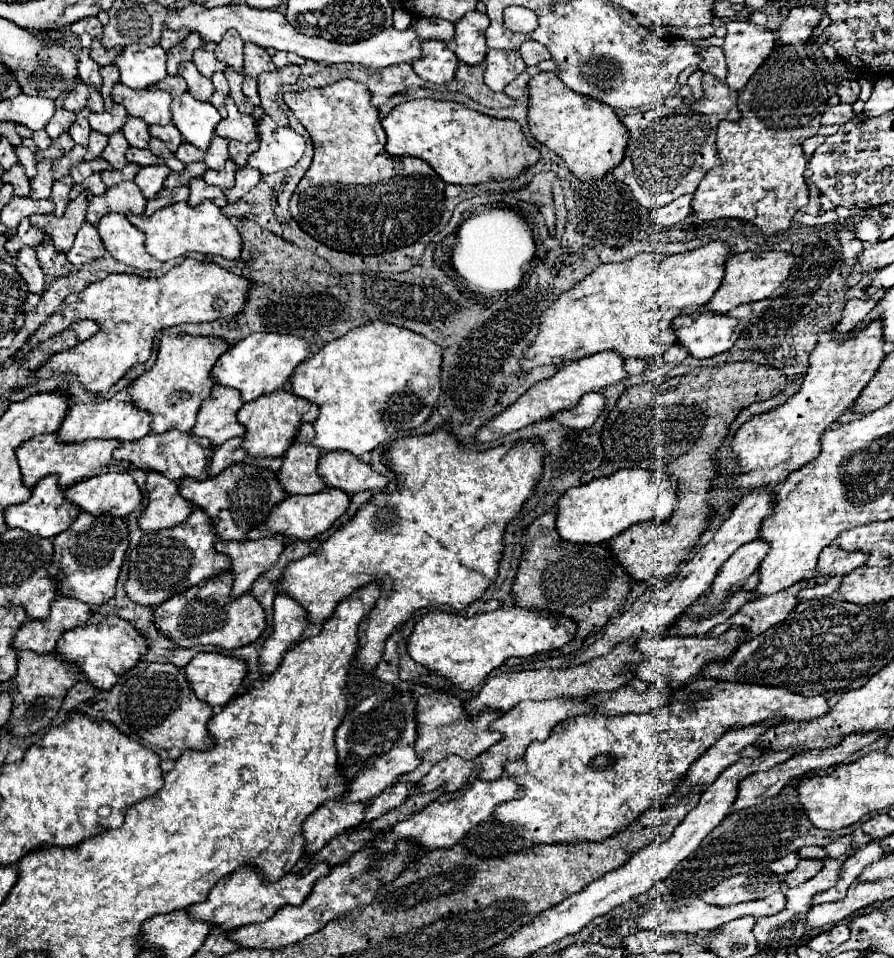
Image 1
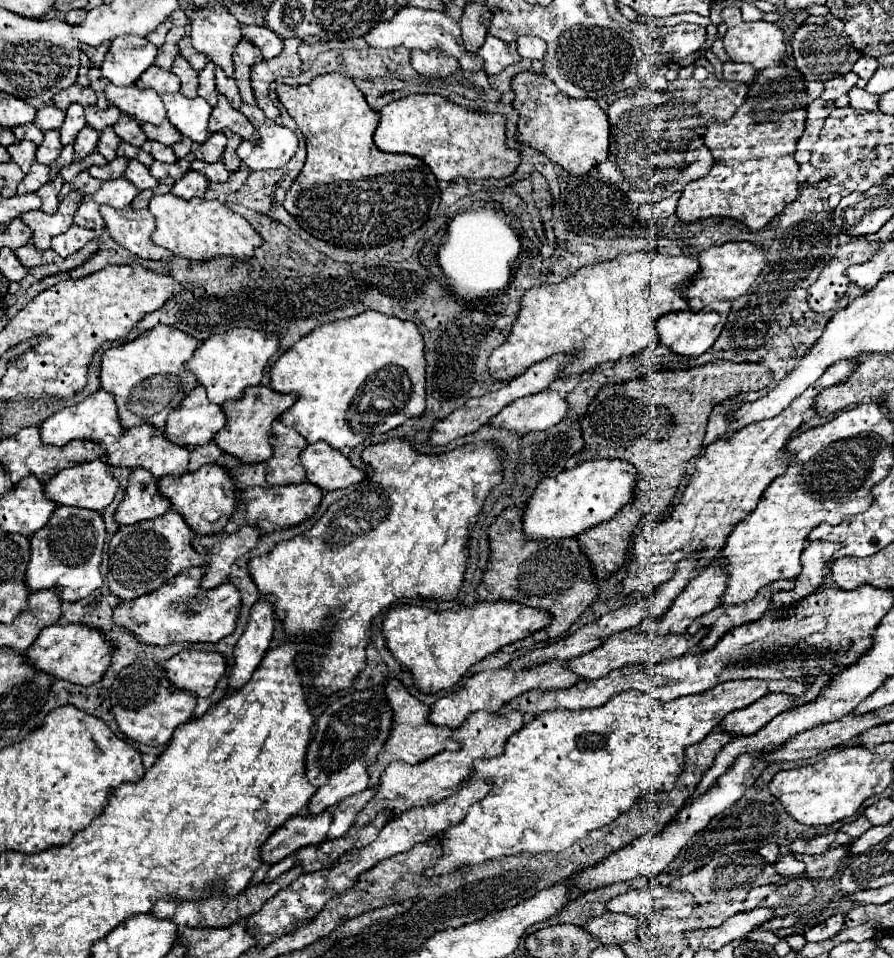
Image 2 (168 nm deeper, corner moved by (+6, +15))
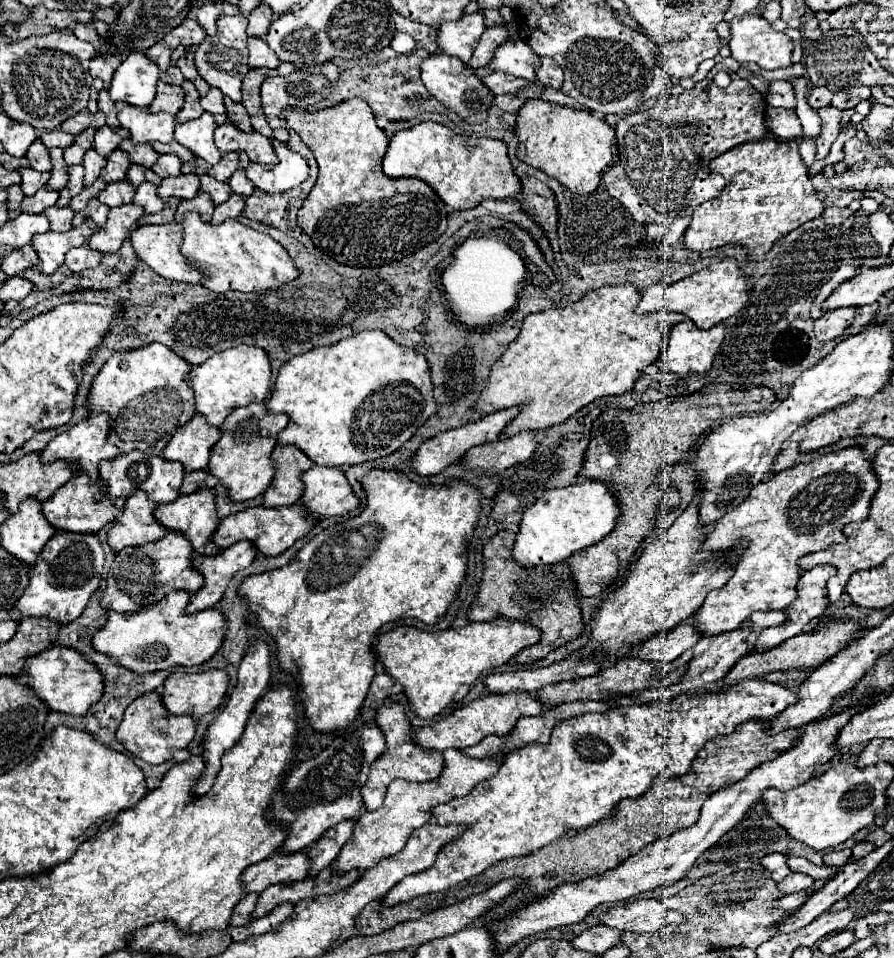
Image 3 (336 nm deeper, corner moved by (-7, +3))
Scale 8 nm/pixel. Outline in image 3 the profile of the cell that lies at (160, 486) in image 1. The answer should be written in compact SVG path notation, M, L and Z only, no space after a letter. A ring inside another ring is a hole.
M135 492L127 498L123 514L115 520L115 526L107 532L109 546L119 552L125 546L139 546L145 542L159 540L167 534L155 516L155 502L147 498L147 492Z

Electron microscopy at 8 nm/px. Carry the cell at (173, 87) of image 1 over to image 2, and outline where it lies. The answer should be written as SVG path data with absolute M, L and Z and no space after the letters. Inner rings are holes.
M150 66L136 80L136 86L138 88L152 88L152 90L156 90L162 96L166 92L178 92L180 90L180 80L172 72L166 72L162 68L158 68L158 66Z

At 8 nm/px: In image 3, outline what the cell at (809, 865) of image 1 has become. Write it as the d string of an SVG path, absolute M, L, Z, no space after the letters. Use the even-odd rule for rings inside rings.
M791 872L783 882L777 884L779 890L783 894L793 894L793 892L801 892L801 890L809 890L815 886L815 880L807 874L797 874L797 872Z

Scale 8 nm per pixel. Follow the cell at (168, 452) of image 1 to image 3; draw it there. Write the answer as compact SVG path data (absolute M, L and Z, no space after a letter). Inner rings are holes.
M131 450L127 454L119 454L113 460L103 460L103 464L99 464L99 474L103 480L107 480L107 494L109 498L117 498L117 496L131 496L137 490L145 490L149 494L149 498L155 504L167 504L171 500L177 500L179 486L183 482L185 476L185 468L179 462L171 462L165 460L163 456L155 456L155 454L147 454L141 450Z

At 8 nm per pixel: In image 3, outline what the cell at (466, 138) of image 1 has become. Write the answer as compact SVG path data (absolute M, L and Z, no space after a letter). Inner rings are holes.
M419 122L413 128L395 132L383 158L383 172L391 178L411 176L425 180L455 210L473 208L485 198L505 200L521 192L521 180L509 162L503 140L459 136L439 122Z

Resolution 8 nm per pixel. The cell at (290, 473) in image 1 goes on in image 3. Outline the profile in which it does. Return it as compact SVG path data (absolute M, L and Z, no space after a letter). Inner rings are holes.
M277 446L273 450L273 460L277 462L277 476L265 490L263 506L279 508L299 502L303 496L301 474L313 466L309 456L297 446Z

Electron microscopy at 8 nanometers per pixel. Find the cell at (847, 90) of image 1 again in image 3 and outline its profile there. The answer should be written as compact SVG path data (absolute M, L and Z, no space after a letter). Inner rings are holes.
M868 86L853 87L843 90L843 92L835 92L831 106L839 108L839 110L849 110L855 108L863 98L871 98L871 88Z

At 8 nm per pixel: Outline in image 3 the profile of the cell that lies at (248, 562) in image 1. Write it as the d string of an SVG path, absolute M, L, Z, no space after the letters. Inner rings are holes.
M241 540L225 550L221 550L215 556L203 556L203 560L193 560L193 566L203 572L205 584L199 588L195 596L191 596L191 602L187 606L189 614L213 608L225 594L227 584L231 578L247 568L257 556L257 546L249 540Z

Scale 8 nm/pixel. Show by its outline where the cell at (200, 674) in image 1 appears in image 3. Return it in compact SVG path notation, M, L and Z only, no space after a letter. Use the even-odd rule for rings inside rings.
M223 670L175 672L163 684L163 702L171 714L203 716L215 712L229 688L229 676Z

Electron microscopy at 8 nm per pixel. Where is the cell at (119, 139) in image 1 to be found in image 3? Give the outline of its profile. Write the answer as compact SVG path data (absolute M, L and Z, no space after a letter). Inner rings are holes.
M117 148L117 150L111 152L111 156L107 158L105 168L101 170L101 178L103 178L105 182L117 182L117 180L123 180L125 174L127 174L129 164L131 164L131 160L127 158L127 152L123 152L123 150Z

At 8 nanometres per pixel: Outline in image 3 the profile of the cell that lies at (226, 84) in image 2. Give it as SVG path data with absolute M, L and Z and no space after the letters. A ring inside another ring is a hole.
M225 98L225 108L227 108L229 120L231 120L237 128L241 128L243 132L251 132L251 130L253 130L253 128L251 128L251 120L249 120L247 110L243 108L243 104L237 104L237 102L233 102L231 98Z

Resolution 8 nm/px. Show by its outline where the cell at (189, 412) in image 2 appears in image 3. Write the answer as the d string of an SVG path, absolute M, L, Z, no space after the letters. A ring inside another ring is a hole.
M195 414L187 424L183 424L163 450L163 458L177 460L187 472L205 470L211 458L211 448L219 440L221 428L207 424L203 414Z

